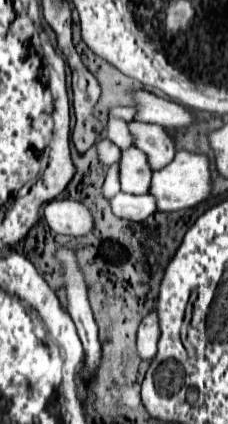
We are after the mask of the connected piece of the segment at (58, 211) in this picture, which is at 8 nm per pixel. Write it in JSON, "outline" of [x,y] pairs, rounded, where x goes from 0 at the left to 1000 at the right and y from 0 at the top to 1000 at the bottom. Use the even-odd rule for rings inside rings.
{"outline":[[[237,469],[193,488],[211,535],[272,554],[368,554],[404,540],[412,517],[395,498],[316,469]]]}

